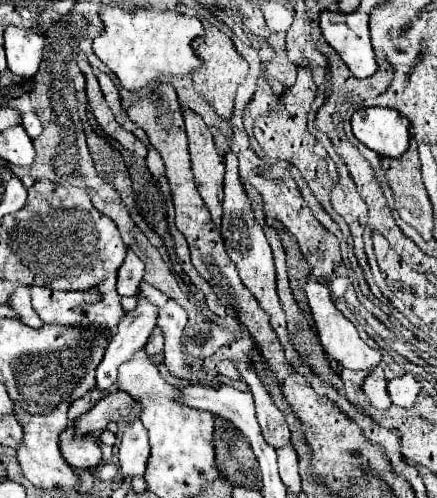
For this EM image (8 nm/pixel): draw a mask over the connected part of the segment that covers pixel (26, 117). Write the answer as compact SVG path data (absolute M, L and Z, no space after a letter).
M35 112L23 114L23 128L27 130L27 134L29 134L31 138L37 138L37 136L43 132L43 126L41 126L39 118L35 116Z

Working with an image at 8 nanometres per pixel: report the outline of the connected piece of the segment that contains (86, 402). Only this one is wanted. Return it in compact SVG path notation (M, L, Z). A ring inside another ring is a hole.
M89 394L83 396L83 398L79 398L79 400L75 400L75 402L69 406L69 410L67 410L67 418L69 418L69 422L73 422L73 420L79 418L81 414L85 414L91 406L93 406L93 404L91 404L91 396L89 396Z

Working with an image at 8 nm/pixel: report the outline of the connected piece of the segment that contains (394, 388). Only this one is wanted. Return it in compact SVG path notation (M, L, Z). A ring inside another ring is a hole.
M403 374L399 378L393 378L387 384L387 392L391 396L391 402L401 408L409 408L411 404L415 404L419 390L421 390L421 384L411 374Z

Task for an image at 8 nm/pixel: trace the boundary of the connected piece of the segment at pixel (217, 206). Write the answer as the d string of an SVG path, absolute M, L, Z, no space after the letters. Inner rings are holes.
M183 110L185 128L189 138L189 152L191 152L191 166L195 174L197 190L205 202L205 208L211 212L215 226L221 226L221 200L223 200L223 158L219 156L213 136L207 130L205 122L199 114L191 110Z

